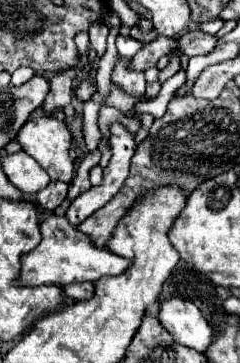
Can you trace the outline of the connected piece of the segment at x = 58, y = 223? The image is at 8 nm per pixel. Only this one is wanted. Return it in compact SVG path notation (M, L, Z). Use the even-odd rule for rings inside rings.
M55 212L47 214L47 218L41 222L41 244L23 256L23 274L19 278L21 284L27 286L41 286L41 284L61 284L67 286L71 282L97 282L101 276L119 276L129 266L131 260L113 254L109 248L97 248L93 240L71 226L65 216L57 216ZM55 230L61 230L65 234L63 240L55 238Z

